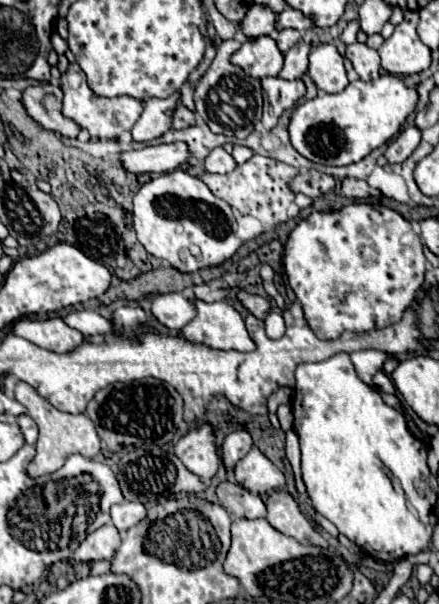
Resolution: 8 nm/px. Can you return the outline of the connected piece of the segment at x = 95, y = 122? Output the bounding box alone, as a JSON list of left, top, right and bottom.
[62,64,142,138]

